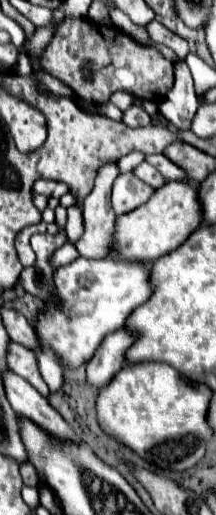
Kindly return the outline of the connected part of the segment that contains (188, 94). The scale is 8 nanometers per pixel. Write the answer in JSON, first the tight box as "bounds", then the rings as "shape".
{"bounds":[160,61,200,131],"shape":[[[184,61],[174,63],[174,69],[176,69],[176,81],[174,81],[172,91],[160,101],[160,111],[180,131],[188,131],[192,127],[192,119],[194,119],[200,103],[198,103],[192,75],[190,75],[186,63]]]}

